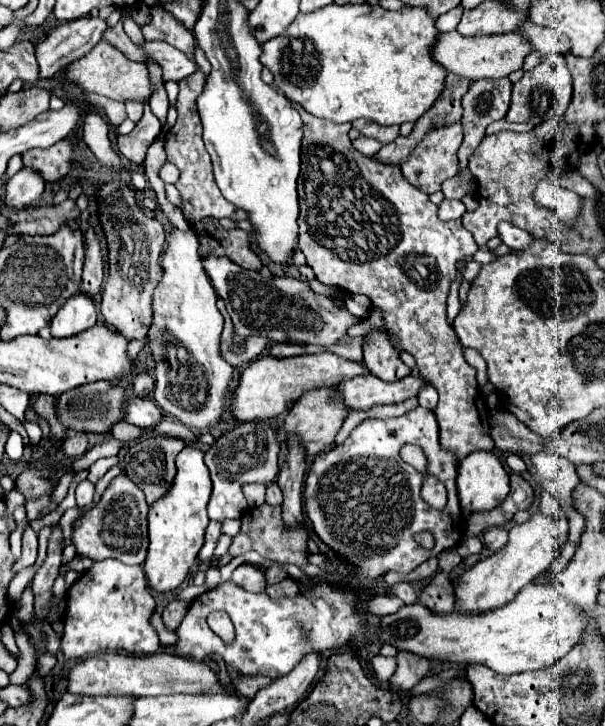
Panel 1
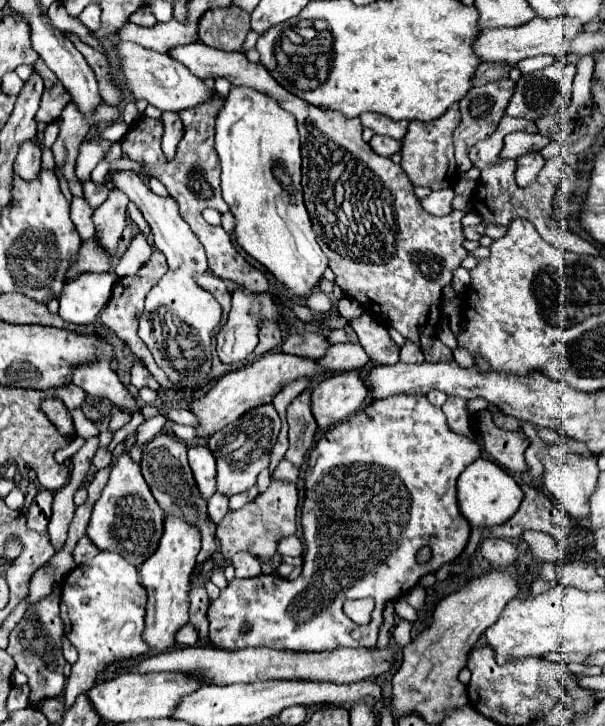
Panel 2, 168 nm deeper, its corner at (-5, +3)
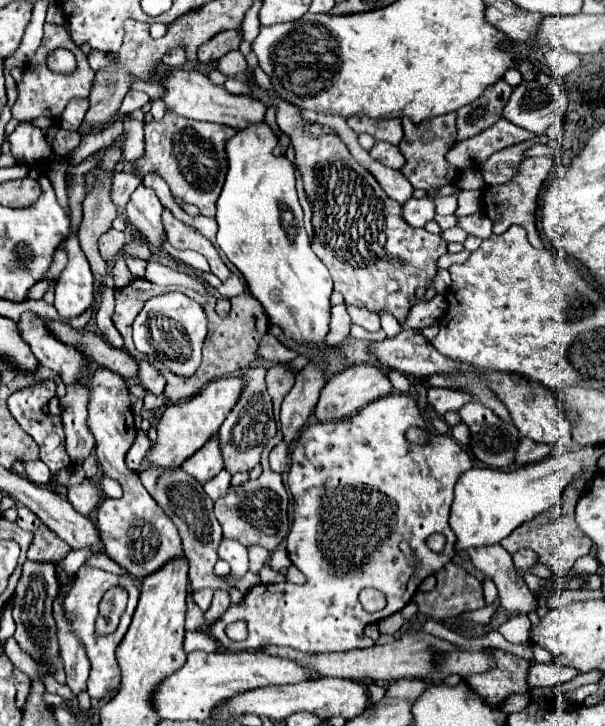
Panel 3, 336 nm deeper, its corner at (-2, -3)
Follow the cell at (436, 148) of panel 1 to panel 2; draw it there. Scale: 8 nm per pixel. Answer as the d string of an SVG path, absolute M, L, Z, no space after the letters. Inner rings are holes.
M448 108L448 112L432 122L412 120L408 134L402 140L402 170L414 186L426 186L430 190L450 188L456 180L456 160L452 146L452 130L460 122L460 110Z

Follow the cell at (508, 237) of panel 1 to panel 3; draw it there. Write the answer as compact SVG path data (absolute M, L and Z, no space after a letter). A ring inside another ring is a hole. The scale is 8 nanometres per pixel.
M479 212L459 218L459 228L463 228L467 234L473 234L481 240L493 236L493 222L485 214L479 214Z

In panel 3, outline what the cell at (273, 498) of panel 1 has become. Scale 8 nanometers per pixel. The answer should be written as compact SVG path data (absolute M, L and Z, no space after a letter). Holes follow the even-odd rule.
M281 442L273 448L273 452L269 456L269 464L271 464L273 472L279 472L279 474L285 472L285 468L287 468L287 446L285 446L285 442Z

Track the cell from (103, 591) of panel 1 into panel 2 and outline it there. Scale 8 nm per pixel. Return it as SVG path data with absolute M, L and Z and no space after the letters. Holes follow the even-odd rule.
M100 552L66 574L62 582L60 616L66 626L66 638L78 650L78 662L72 666L72 674L65 685L66 710L74 704L80 692L94 688L96 680L110 664L150 652L148 644L142 640L144 608L146 590L138 578L138 570L116 552Z

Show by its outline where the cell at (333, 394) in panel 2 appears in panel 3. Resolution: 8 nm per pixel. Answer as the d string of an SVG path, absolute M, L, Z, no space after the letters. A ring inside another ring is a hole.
M355 364L355 366L349 366L345 368L343 372L335 374L327 384L325 388L321 390L321 398L315 406L315 418L319 422L331 422L331 420L343 420L347 416L351 416L353 412L361 410L365 404L389 394L393 388L391 388L391 382L387 380L387 374L377 368L377 366L369 366L369 364Z

